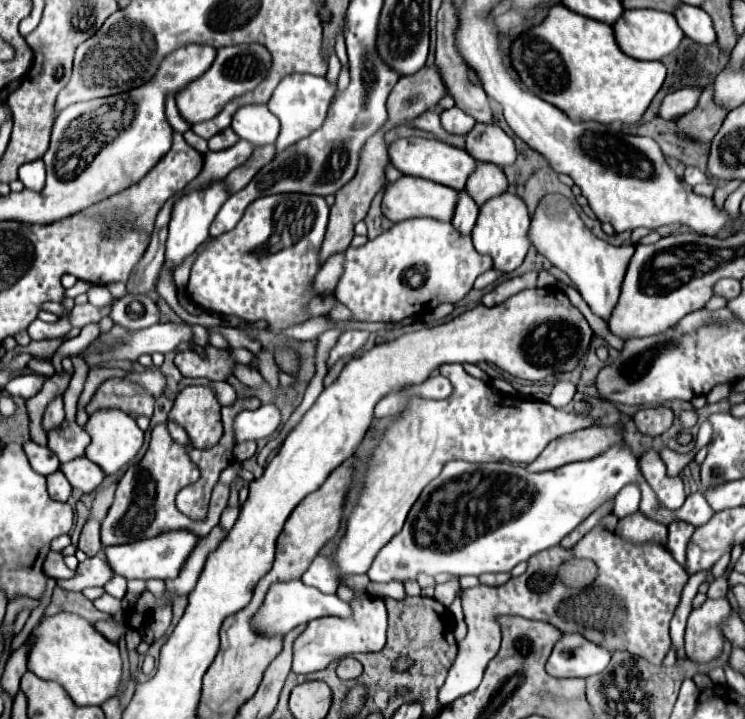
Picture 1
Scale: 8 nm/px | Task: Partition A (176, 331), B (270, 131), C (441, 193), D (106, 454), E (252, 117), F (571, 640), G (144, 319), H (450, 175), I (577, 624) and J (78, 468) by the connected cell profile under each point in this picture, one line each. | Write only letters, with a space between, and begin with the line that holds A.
A
B E
C
D
F
G
H
I
J

